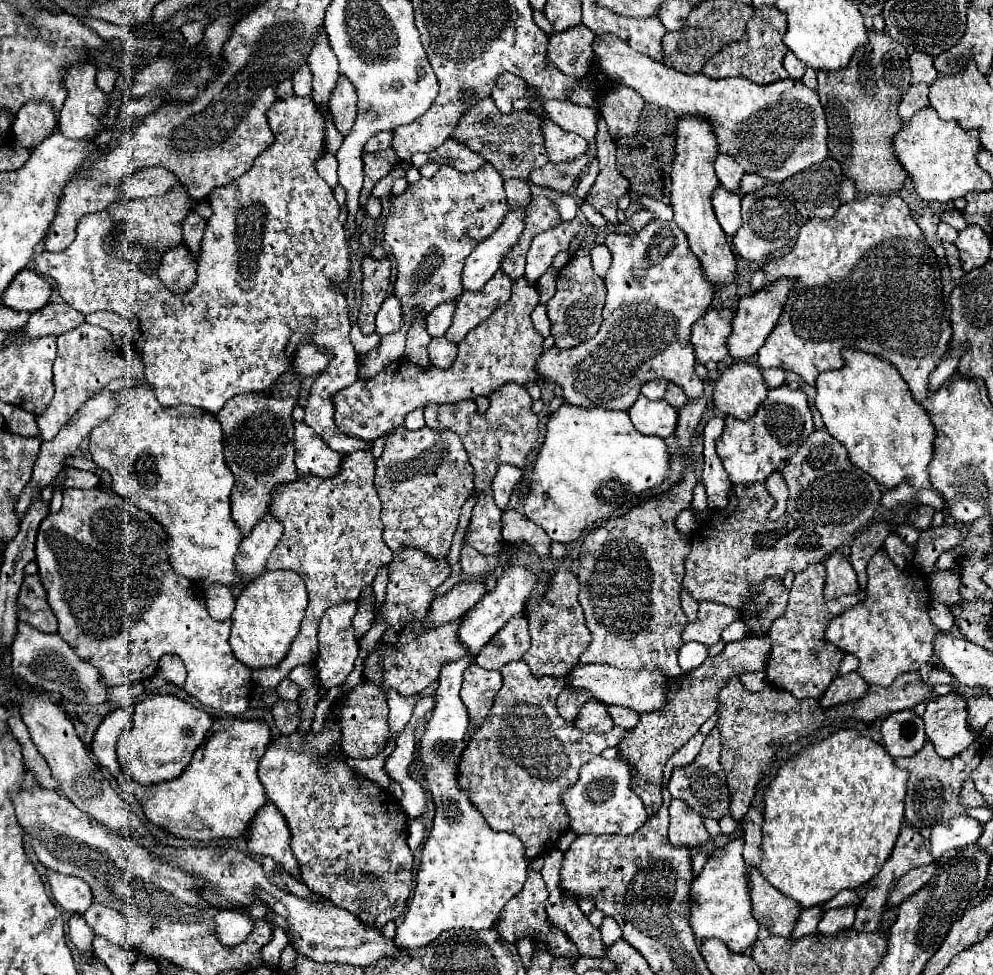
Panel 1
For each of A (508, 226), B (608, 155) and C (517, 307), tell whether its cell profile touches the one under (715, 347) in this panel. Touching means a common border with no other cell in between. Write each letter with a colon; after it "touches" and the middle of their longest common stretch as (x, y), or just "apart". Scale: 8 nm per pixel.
A: apart
B: apart
C: apart

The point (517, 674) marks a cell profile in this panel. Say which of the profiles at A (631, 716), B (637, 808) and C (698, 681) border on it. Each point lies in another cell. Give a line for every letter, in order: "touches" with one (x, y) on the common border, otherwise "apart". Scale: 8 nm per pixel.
A: touches (621, 726)
B: touches (571, 787)
C: touches (623, 739)

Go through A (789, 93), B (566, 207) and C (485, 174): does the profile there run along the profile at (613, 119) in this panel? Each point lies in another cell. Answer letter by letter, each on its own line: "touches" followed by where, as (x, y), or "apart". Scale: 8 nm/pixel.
A: touches (632, 89)
B: apart
C: apart

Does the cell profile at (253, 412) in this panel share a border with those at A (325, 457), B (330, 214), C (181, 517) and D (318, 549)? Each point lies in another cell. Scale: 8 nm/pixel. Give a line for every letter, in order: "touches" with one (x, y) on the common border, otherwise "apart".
A: touches (294, 448)
B: touches (243, 393)
C: touches (232, 475)
D: touches (273, 487)

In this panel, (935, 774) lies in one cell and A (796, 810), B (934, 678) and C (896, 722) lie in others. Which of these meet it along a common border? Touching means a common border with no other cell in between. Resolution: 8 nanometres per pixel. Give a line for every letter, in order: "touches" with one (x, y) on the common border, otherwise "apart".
A: touches (906, 786)
B: apart
C: touches (913, 753)

